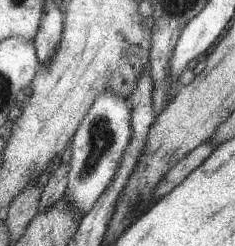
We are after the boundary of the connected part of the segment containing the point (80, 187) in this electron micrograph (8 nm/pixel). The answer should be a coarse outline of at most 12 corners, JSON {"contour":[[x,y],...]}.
{"contour":[[98,94],[72,138],[66,200],[83,216],[132,138],[127,98]]}

